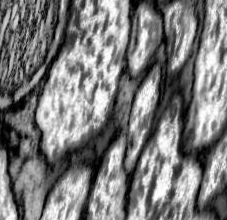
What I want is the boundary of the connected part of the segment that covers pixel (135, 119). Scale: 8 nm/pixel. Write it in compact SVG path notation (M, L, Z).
M153 62L135 92L135 100L133 100L133 108L131 108L129 132L127 132L129 148L127 148L127 158L125 158L127 174L133 172L137 158L139 158L145 142L151 136L159 96L161 96L161 64Z

